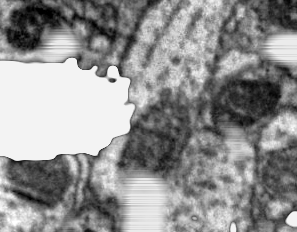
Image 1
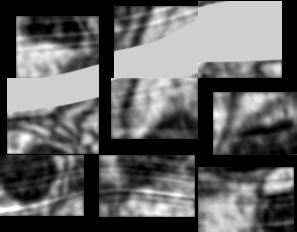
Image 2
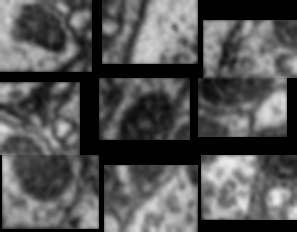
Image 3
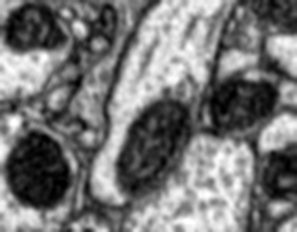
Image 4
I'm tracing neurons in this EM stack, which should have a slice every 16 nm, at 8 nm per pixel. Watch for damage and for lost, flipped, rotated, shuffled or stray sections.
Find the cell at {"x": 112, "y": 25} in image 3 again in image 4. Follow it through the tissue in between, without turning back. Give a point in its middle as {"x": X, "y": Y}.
{"x": 97, "y": 43}

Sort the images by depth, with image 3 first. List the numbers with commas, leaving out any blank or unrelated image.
3, 2, 1, 4

